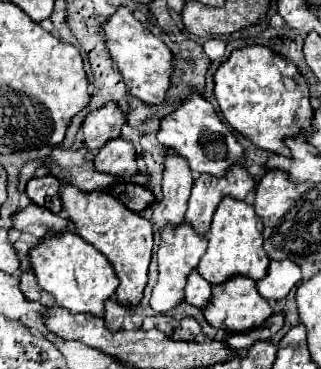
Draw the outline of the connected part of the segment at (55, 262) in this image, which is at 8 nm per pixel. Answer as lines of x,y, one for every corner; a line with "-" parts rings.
74,232
46,234
42,242
30,250
28,258
30,258
30,268
36,274
40,288
52,294
60,308
66,308
70,314
82,314
78,310
88,310
88,314
94,314
94,316
104,314
104,322
108,330
122,328
122,318
124,318
126,308
120,306
114,298
110,298
114,296
114,290
118,288
118,278
114,274
114,268
106,260
106,256
100,254
92,244
82,240

